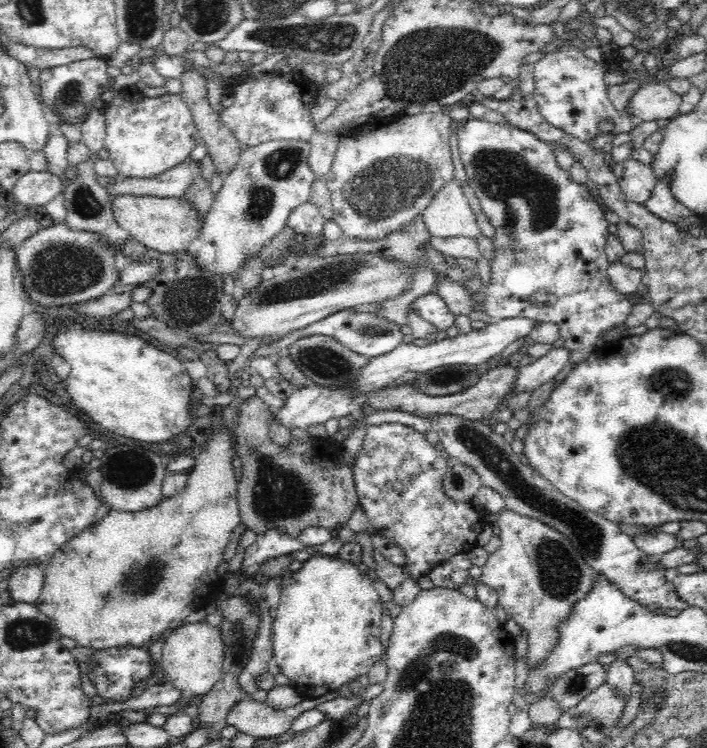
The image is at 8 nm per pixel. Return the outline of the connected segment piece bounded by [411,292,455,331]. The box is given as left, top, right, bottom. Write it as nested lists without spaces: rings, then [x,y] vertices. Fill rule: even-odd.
[[[435,292],[420,296],[411,308],[436,330],[446,331],[448,328],[454,327],[455,316],[448,310],[444,300]]]

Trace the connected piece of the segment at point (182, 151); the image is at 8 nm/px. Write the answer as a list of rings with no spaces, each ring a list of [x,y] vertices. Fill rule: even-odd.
[[[128,88],[117,92],[102,109],[106,115],[104,147],[121,177],[156,178],[189,160],[190,153],[202,143],[193,115],[180,94],[146,97],[137,88]]]

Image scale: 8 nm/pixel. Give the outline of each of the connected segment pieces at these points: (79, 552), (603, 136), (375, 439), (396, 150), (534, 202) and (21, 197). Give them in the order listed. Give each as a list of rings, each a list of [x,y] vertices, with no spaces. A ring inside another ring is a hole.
[[[220,426],[213,430],[208,439],[200,450],[196,450],[197,460],[194,463],[193,469],[187,473],[186,486],[174,496],[163,498],[156,506],[139,511],[126,512],[124,510],[112,509],[106,516],[100,519],[87,529],[84,529],[80,534],[71,538],[60,550],[56,550],[51,561],[48,563],[48,568],[45,568],[45,579],[41,590],[40,597],[36,600],[36,607],[40,613],[46,615],[48,619],[52,619],[56,625],[56,631],[60,633],[60,637],[68,637],[76,641],[76,645],[85,648],[96,650],[105,650],[121,647],[147,648],[157,639],[160,639],[161,634],[168,629],[176,629],[181,623],[186,621],[186,618],[192,612],[204,609],[210,600],[218,593],[218,588],[223,580],[216,573],[218,564],[223,560],[224,548],[230,542],[230,536],[234,532],[234,528],[242,523],[240,509],[237,501],[237,484],[234,466],[232,465],[232,456],[234,456],[234,447],[232,447],[232,433],[226,427]]]
[[[566,45],[546,53],[533,64],[533,68],[535,89],[532,98],[540,115],[556,129],[564,130],[564,133],[600,150],[618,134],[630,133],[636,127],[635,120],[616,110],[608,98],[608,85],[604,81],[607,68],[586,57],[576,47]],[[606,118],[616,122],[613,132],[602,133],[598,129],[598,124]]]
[[[398,422],[366,426],[362,446],[353,460],[357,497],[368,517],[369,526],[374,526],[376,534],[391,540],[404,551],[403,567],[417,581],[440,562],[446,562],[454,555],[468,553],[477,546],[476,538],[486,524],[475,502],[456,500],[444,493],[442,480],[448,470],[446,462],[447,455],[439,446],[432,445],[424,433]]]
[[[441,112],[436,114],[414,114],[414,116],[393,113],[392,116],[382,115],[381,118],[367,122],[360,127],[349,127],[344,132],[344,136],[340,140],[338,149],[336,150],[331,172],[324,178],[324,182],[331,193],[332,210],[334,211],[333,220],[336,220],[336,222],[342,226],[342,230],[344,230],[346,236],[350,236],[352,239],[375,241],[384,238],[392,231],[400,230],[429,205],[435,194],[438,194],[438,192],[442,190],[444,184],[448,184],[454,180],[455,169],[452,161],[452,150],[450,150],[449,144],[450,132],[448,130],[448,124],[449,116]]]
[[[469,118],[464,124],[455,125],[457,129],[456,138],[458,138],[458,149],[460,150],[460,160],[464,165],[470,187],[474,189],[478,201],[480,201],[481,211],[486,215],[490,224],[496,229],[494,234],[493,247],[494,258],[490,260],[490,282],[485,288],[485,299],[483,300],[483,311],[490,316],[492,323],[500,322],[508,318],[529,318],[538,322],[554,322],[559,324],[559,335],[565,340],[565,346],[570,349],[569,362],[578,363],[583,361],[588,355],[594,353],[601,345],[605,345],[602,334],[610,330],[612,326],[625,325],[626,318],[630,316],[634,304],[626,299],[624,294],[614,290],[608,277],[607,271],[610,266],[605,252],[605,244],[608,235],[608,222],[604,219],[605,209],[593,192],[589,184],[578,184],[570,177],[569,172],[563,170],[556,162],[554,149],[551,144],[542,141],[534,134],[513,128],[511,125],[500,125],[485,122],[485,120],[476,120]]]
[[[48,171],[22,175],[10,190],[14,198],[26,206],[45,206],[64,190],[62,178]]]

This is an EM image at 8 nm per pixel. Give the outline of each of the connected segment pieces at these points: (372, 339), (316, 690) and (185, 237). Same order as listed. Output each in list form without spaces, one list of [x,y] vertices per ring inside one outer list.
[[[351,308],[346,310],[336,311],[336,314],[328,316],[328,318],[320,319],[320,322],[315,322],[310,326],[302,328],[302,330],[295,330],[284,337],[281,337],[277,342],[268,345],[262,345],[254,349],[252,356],[287,356],[289,355],[289,345],[296,342],[299,338],[309,337],[312,335],[324,335],[325,337],[332,337],[346,348],[366,356],[368,358],[379,357],[383,354],[392,352],[402,342],[403,334],[400,331],[400,325],[395,322],[388,322],[383,318],[376,318],[373,312],[355,312]]]
[[[321,553],[310,556],[297,572],[283,581],[278,609],[274,613],[271,663],[290,680],[289,686],[303,699],[338,691],[344,684],[366,675],[381,661],[385,649],[380,641],[384,604],[372,582],[368,573],[362,574],[353,562]]]
[[[121,195],[112,197],[112,214],[115,226],[128,230],[130,237],[144,247],[160,253],[188,251],[188,246],[199,236],[200,215],[185,197],[157,198],[150,196]]]

